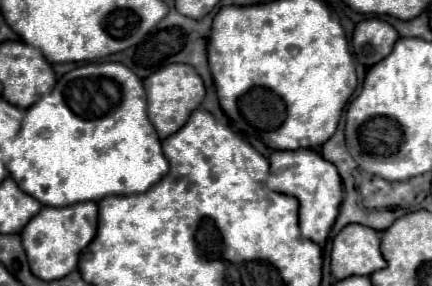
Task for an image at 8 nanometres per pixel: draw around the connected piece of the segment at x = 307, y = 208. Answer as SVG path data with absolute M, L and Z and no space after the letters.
M315 149L275 151L269 157L269 165L271 165L271 169L269 169L269 177L267 177L267 187L299 199L299 203L301 203L301 217L299 217L301 235L323 245L331 231L331 225L335 223L335 217L339 213L339 203L343 199L341 177L337 173L337 167Z

